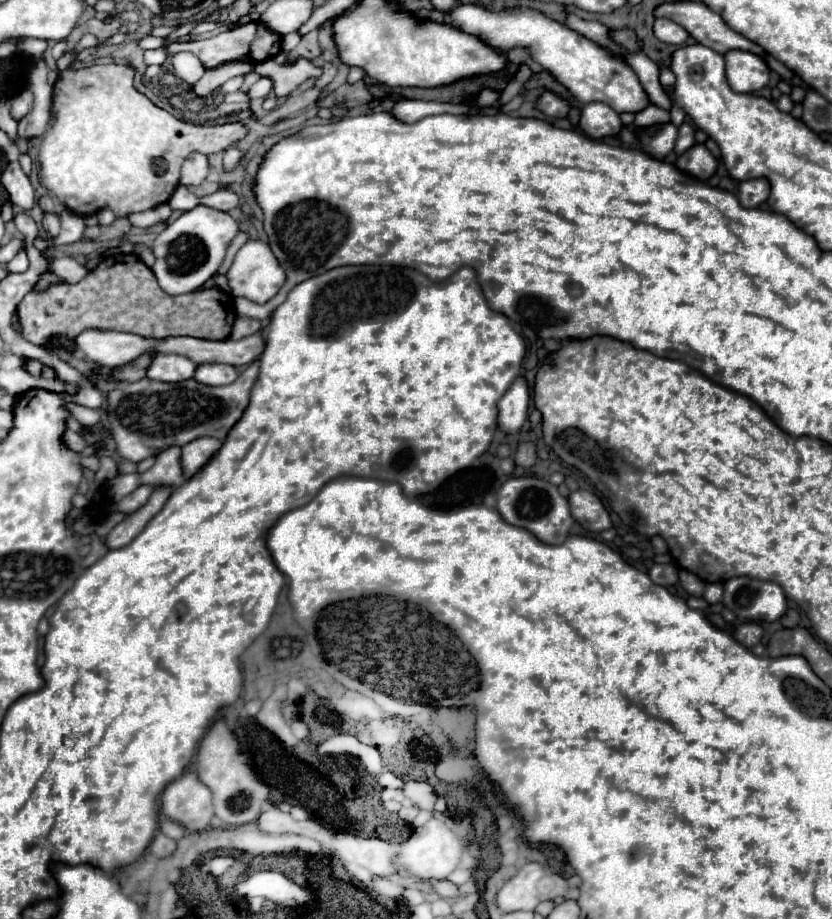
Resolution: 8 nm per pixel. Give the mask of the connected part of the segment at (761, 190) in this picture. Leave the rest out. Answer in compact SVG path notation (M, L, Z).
M762 178L740 182L738 188L738 200L740 204L744 204L744 208L758 208L762 202L766 202L768 194L770 194L770 184Z

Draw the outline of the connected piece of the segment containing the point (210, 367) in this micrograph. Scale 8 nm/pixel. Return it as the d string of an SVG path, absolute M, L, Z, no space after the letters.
M200 364L194 372L194 380L208 386L224 386L236 380L238 372L230 364Z

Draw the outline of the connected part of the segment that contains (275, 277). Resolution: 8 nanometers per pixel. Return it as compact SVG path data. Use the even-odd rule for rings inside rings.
M248 240L238 250L226 278L232 296L242 296L256 304L264 304L276 296L286 276L266 242Z

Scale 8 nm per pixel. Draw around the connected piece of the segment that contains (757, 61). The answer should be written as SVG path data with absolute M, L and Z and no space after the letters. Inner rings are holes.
M730 50L726 58L726 76L736 92L756 92L770 80L770 70L764 60L752 52Z

